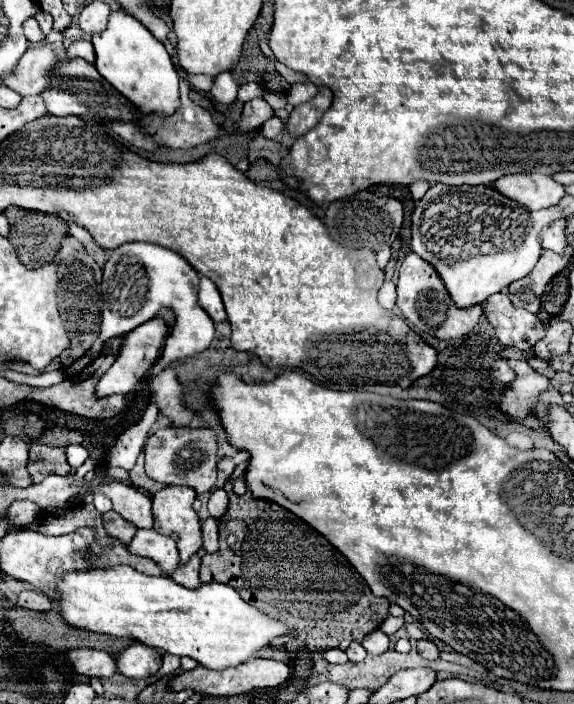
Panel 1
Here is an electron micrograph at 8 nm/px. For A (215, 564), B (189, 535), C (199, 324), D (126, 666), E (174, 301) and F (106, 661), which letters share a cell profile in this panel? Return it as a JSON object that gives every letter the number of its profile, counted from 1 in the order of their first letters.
{"A":1,"B":2,"C":3,"D":4,"E":3,"F":5}

